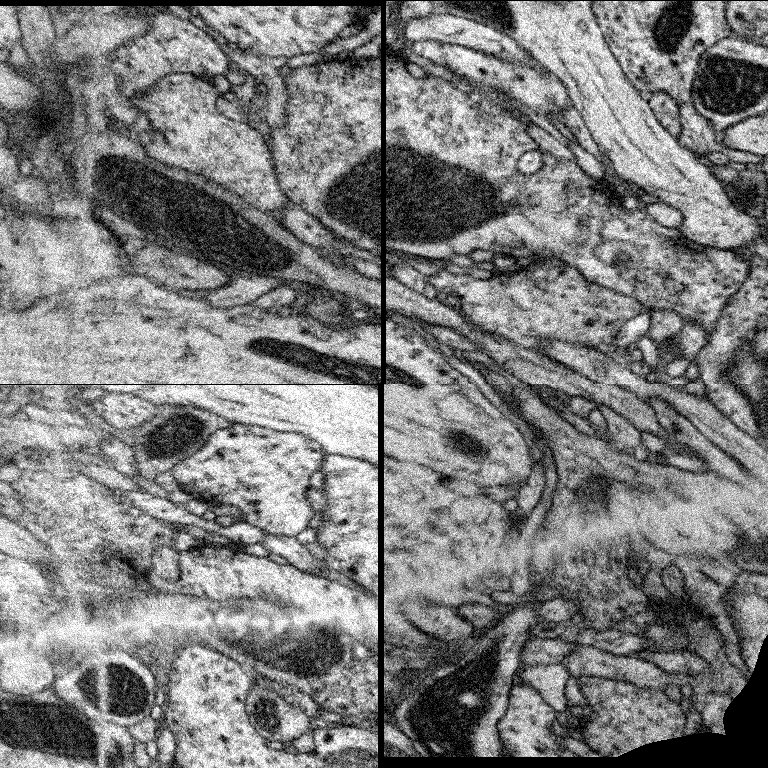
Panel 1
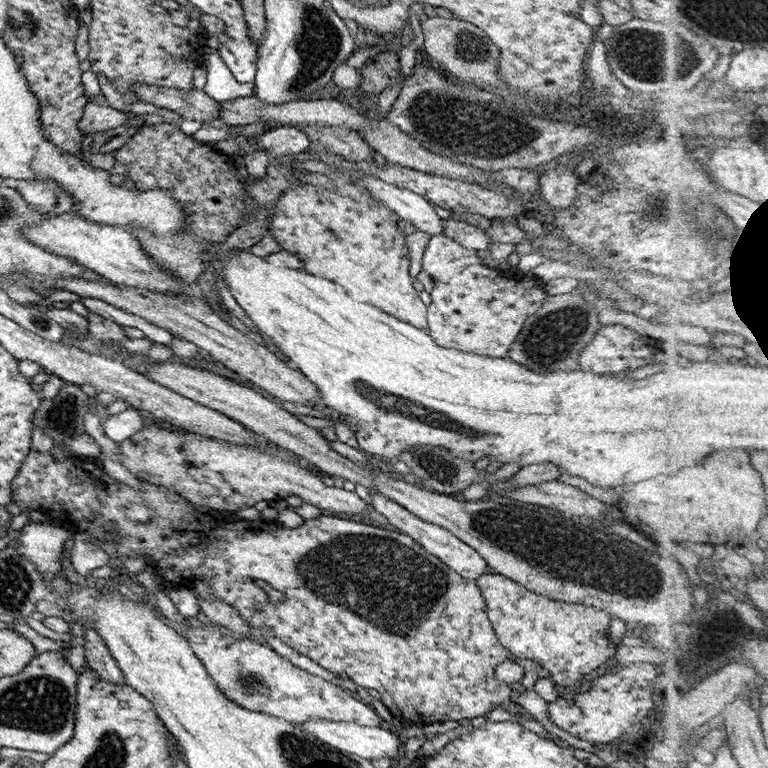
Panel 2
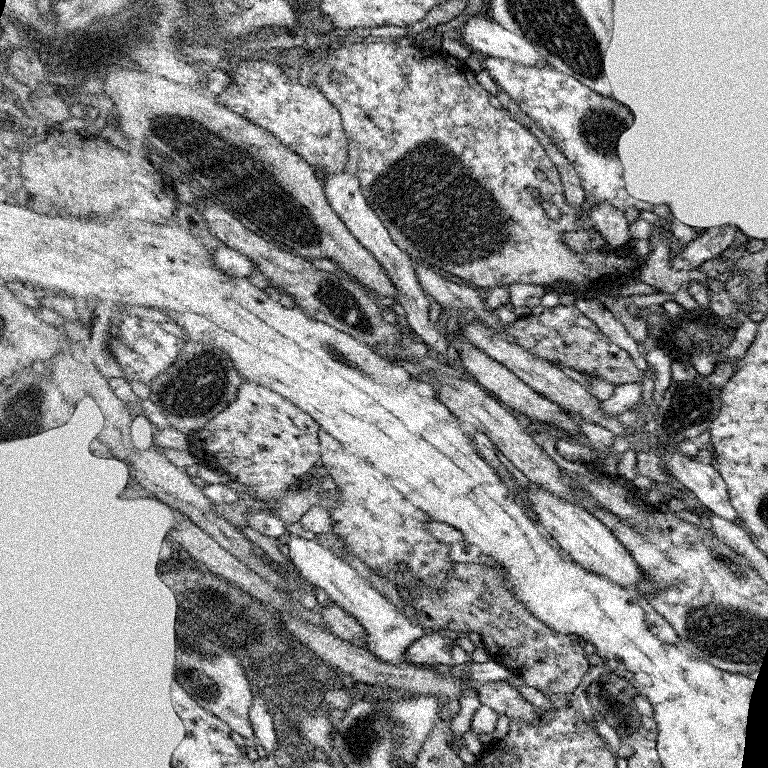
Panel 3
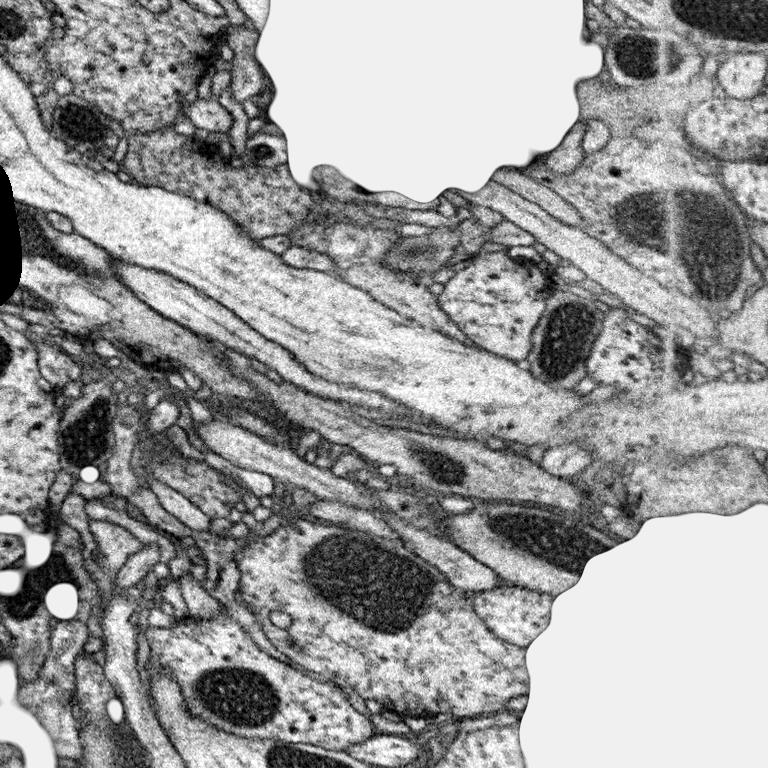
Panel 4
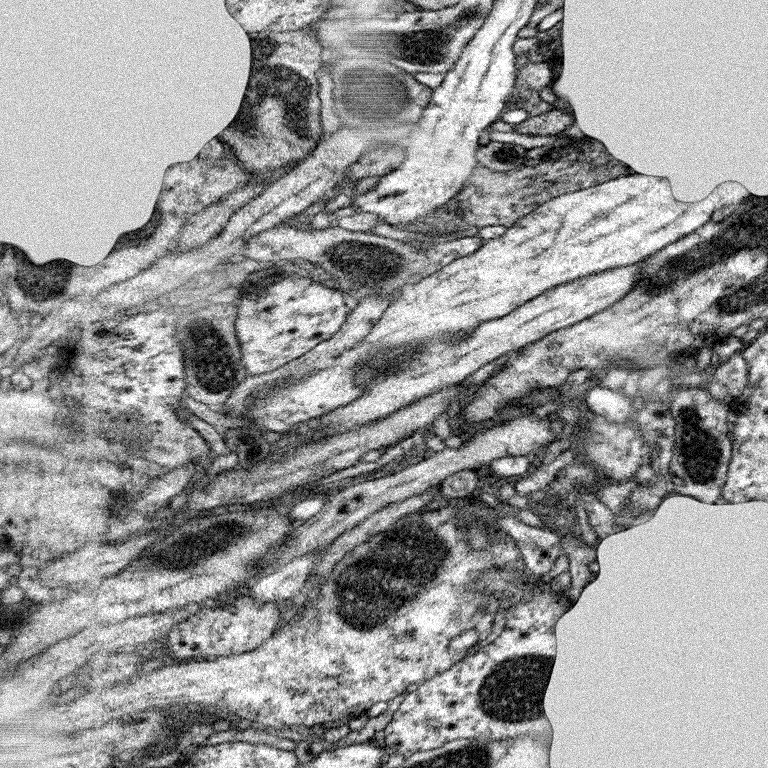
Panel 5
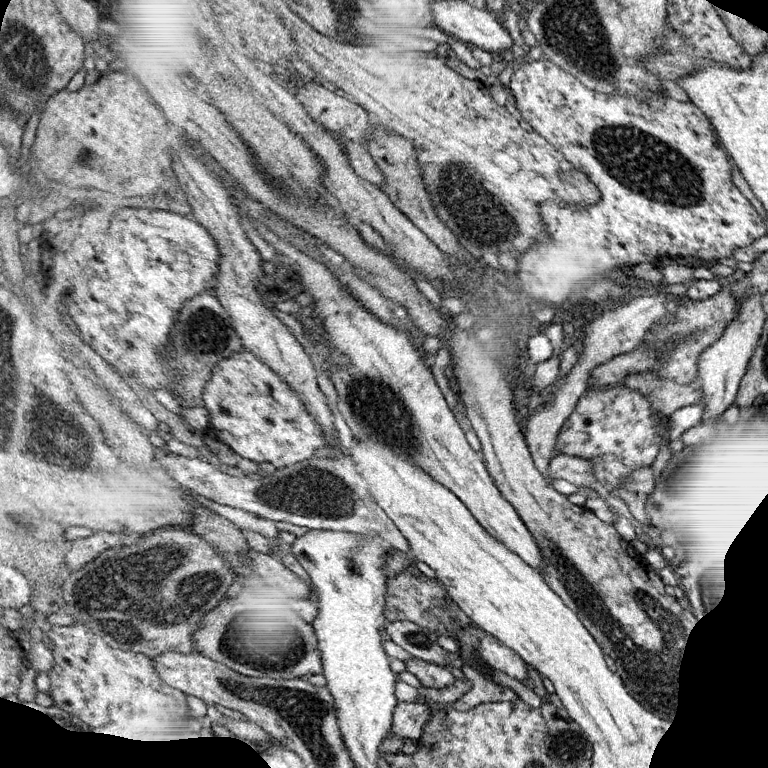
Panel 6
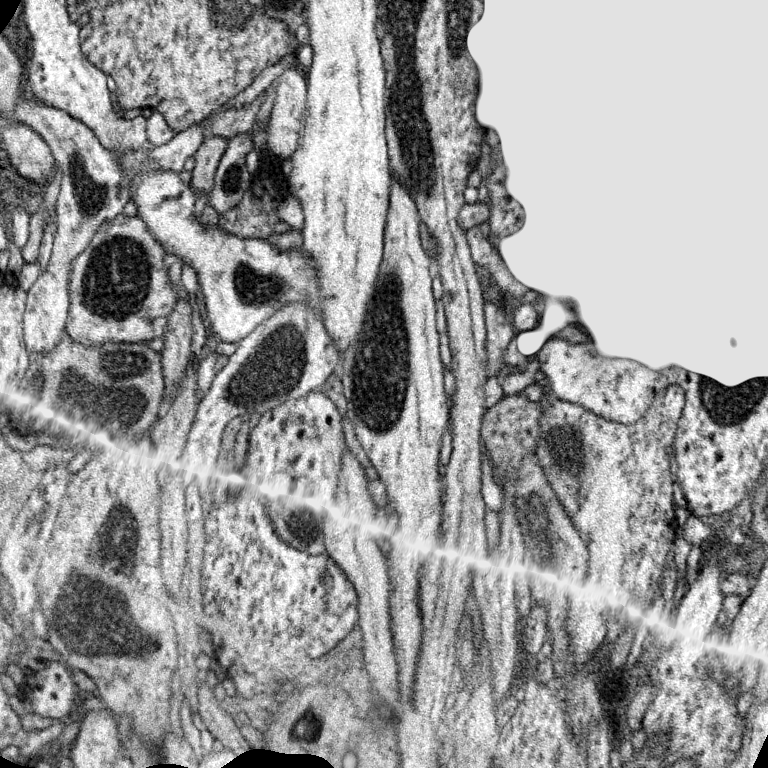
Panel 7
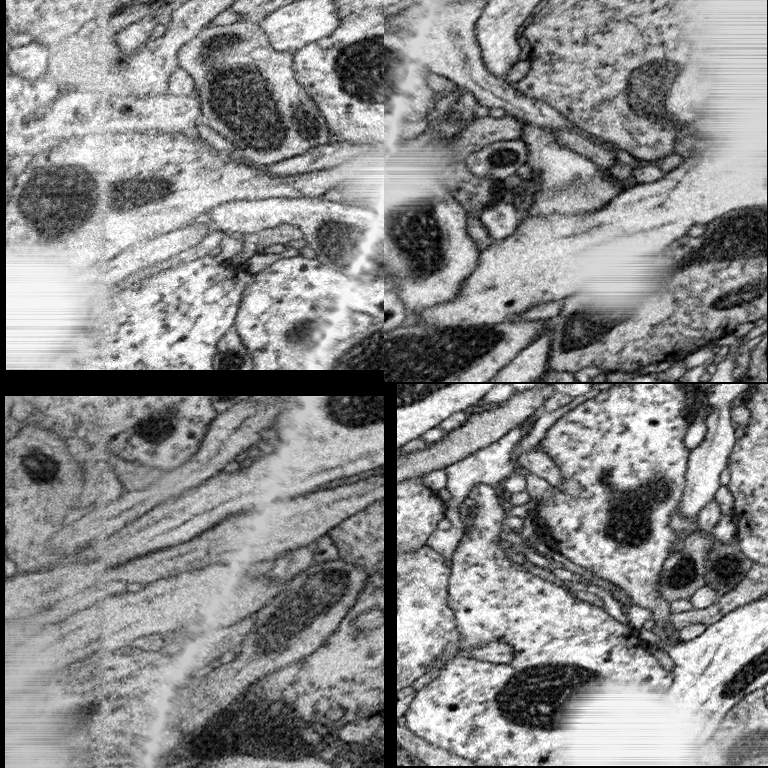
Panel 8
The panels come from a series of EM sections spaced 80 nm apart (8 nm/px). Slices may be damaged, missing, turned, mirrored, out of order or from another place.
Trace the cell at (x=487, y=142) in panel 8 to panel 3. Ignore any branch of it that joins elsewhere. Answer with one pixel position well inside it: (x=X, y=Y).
(x=503, y=696)

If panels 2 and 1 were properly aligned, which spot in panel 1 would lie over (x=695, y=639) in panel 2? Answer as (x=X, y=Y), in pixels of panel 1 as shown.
(x=69, y=109)

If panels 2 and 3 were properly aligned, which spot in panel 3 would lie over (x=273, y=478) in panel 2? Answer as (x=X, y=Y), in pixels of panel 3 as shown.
(x=520, y=333)

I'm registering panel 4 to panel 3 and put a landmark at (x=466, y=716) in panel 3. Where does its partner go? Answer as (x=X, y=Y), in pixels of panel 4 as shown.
(x=229, y=86)

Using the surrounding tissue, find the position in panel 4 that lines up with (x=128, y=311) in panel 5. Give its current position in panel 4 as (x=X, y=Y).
(x=636, y=308)

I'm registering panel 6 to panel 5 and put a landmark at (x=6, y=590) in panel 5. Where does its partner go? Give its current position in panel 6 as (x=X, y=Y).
(x=116, y=37)

